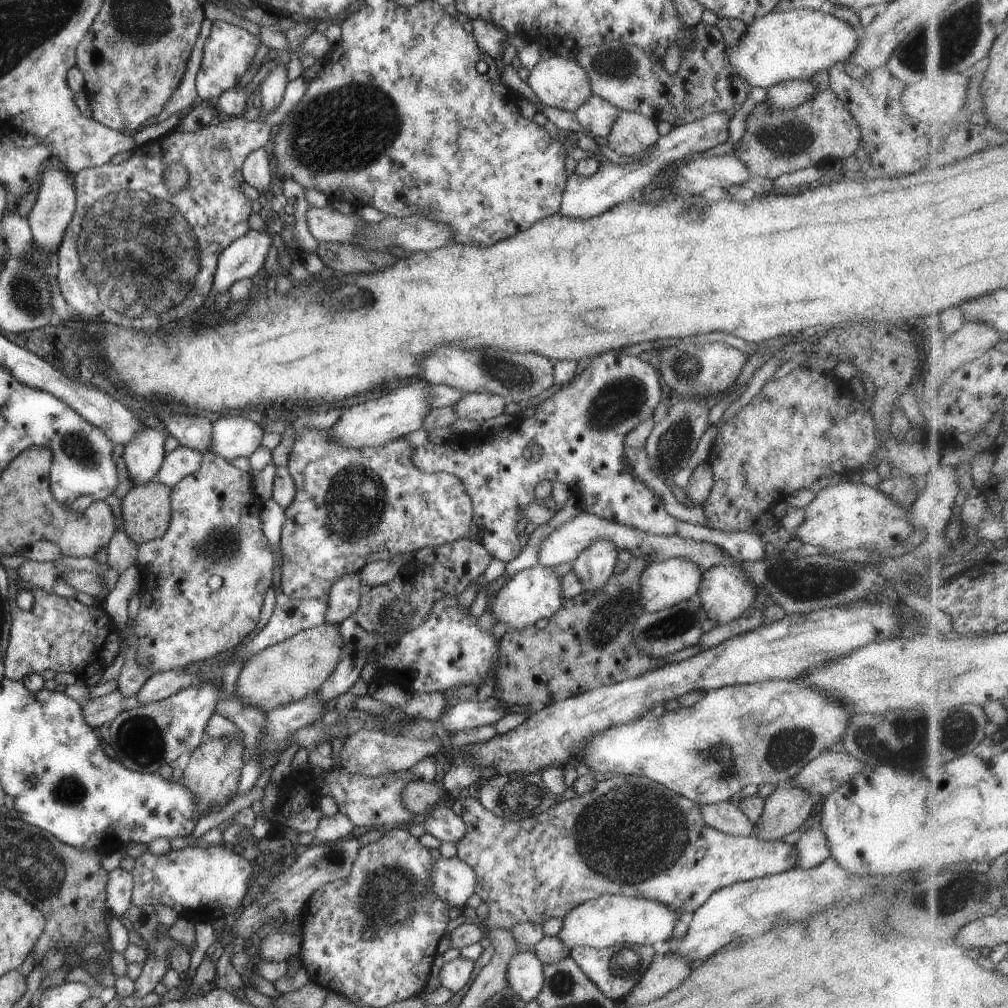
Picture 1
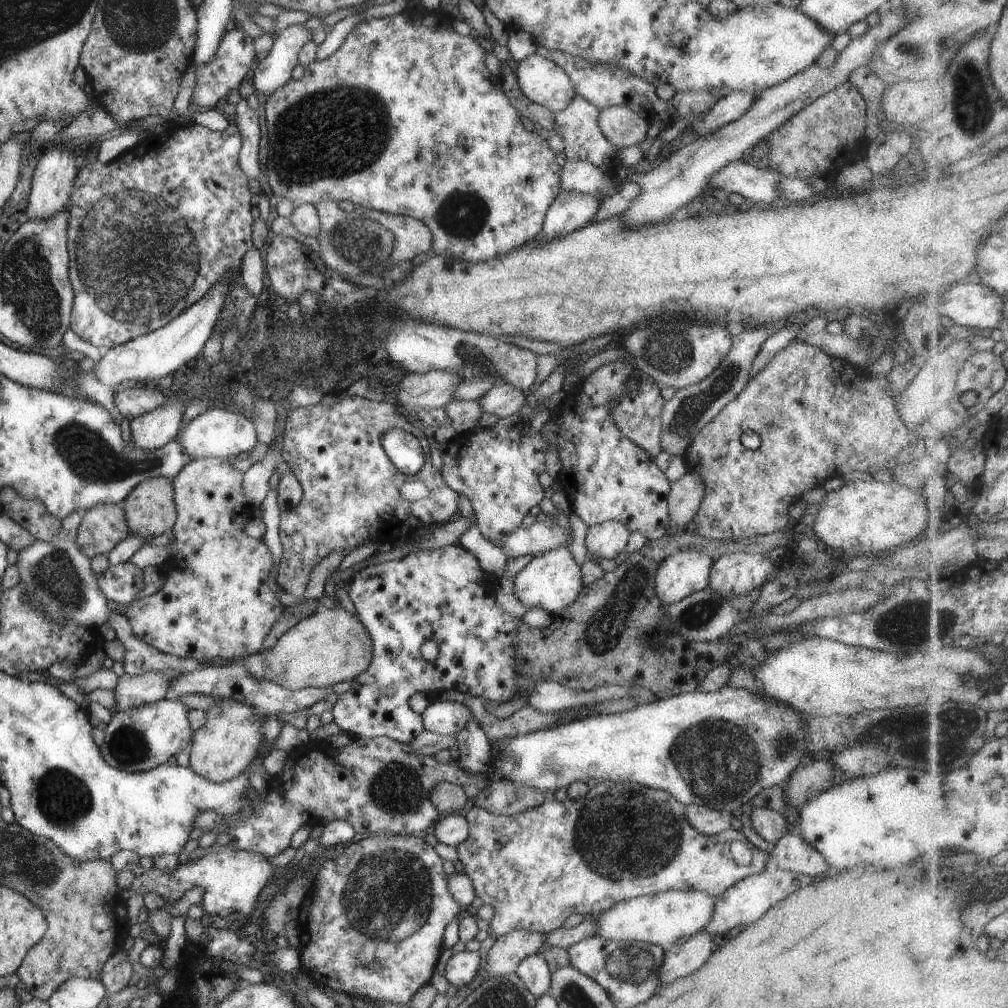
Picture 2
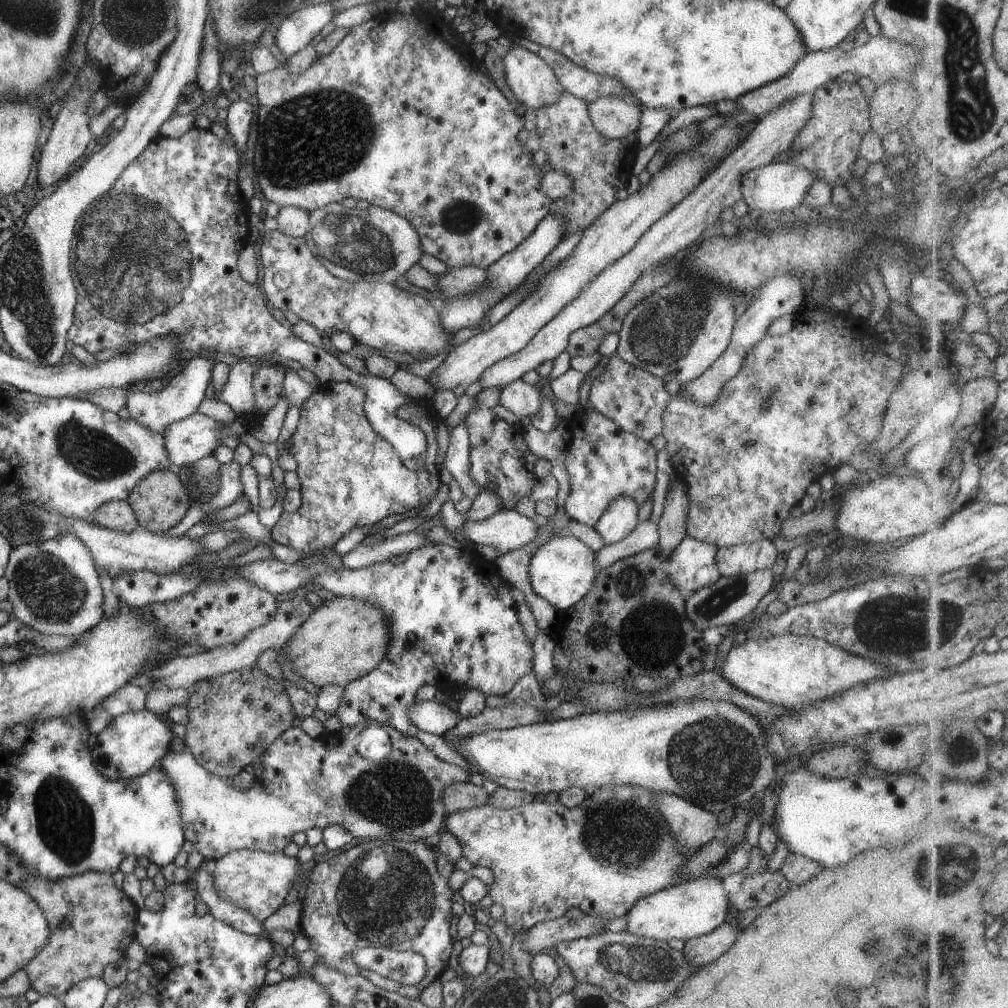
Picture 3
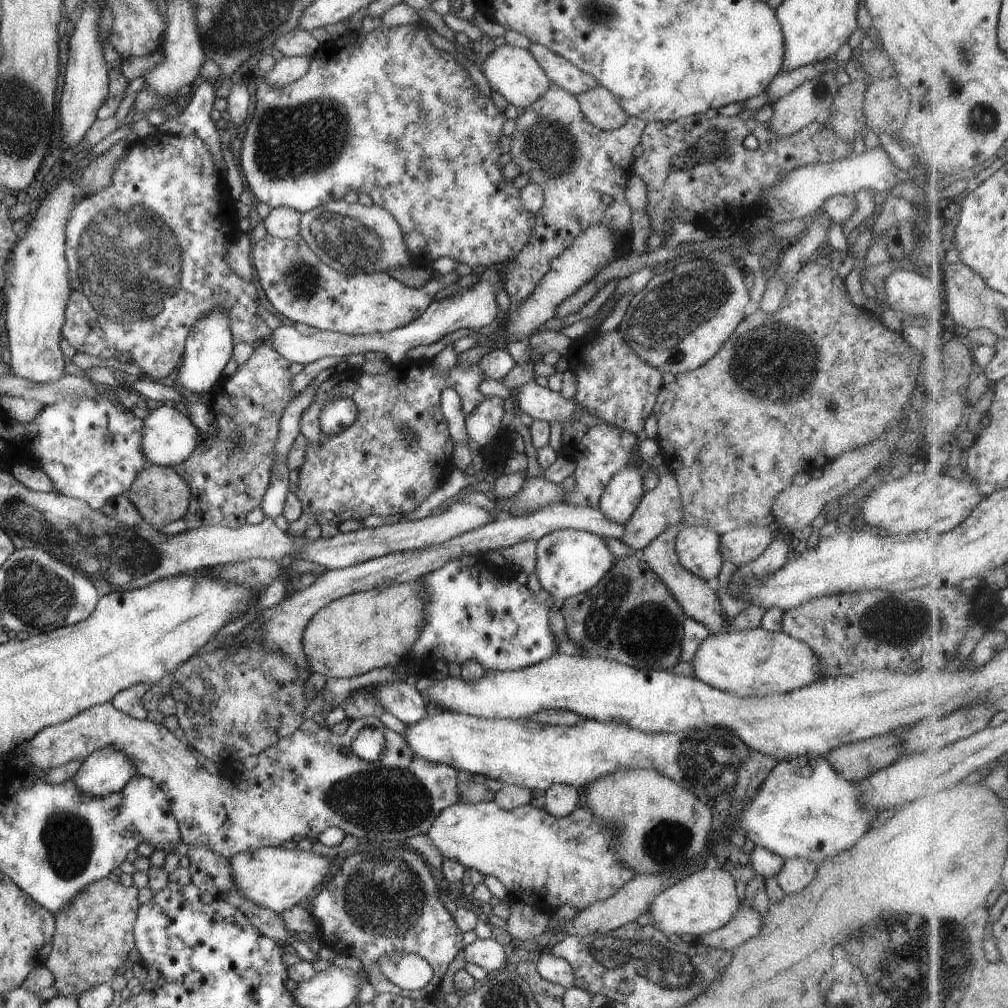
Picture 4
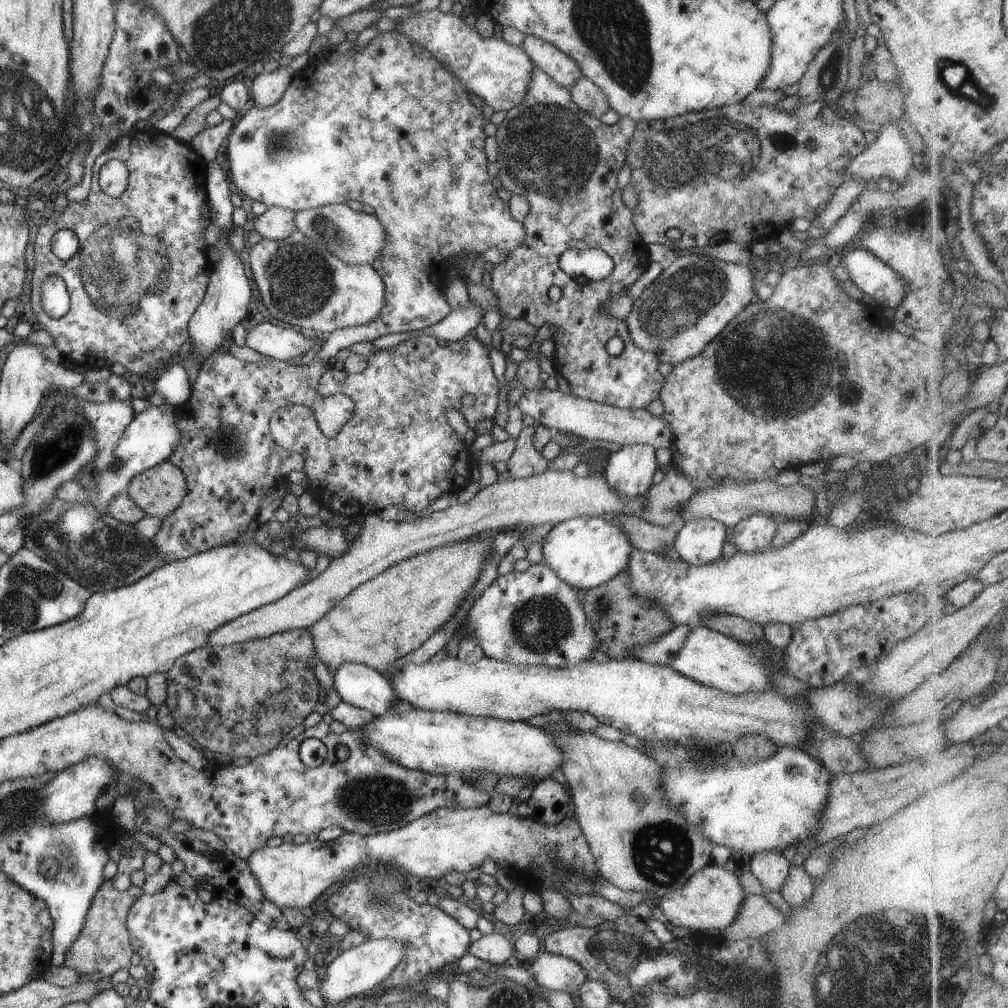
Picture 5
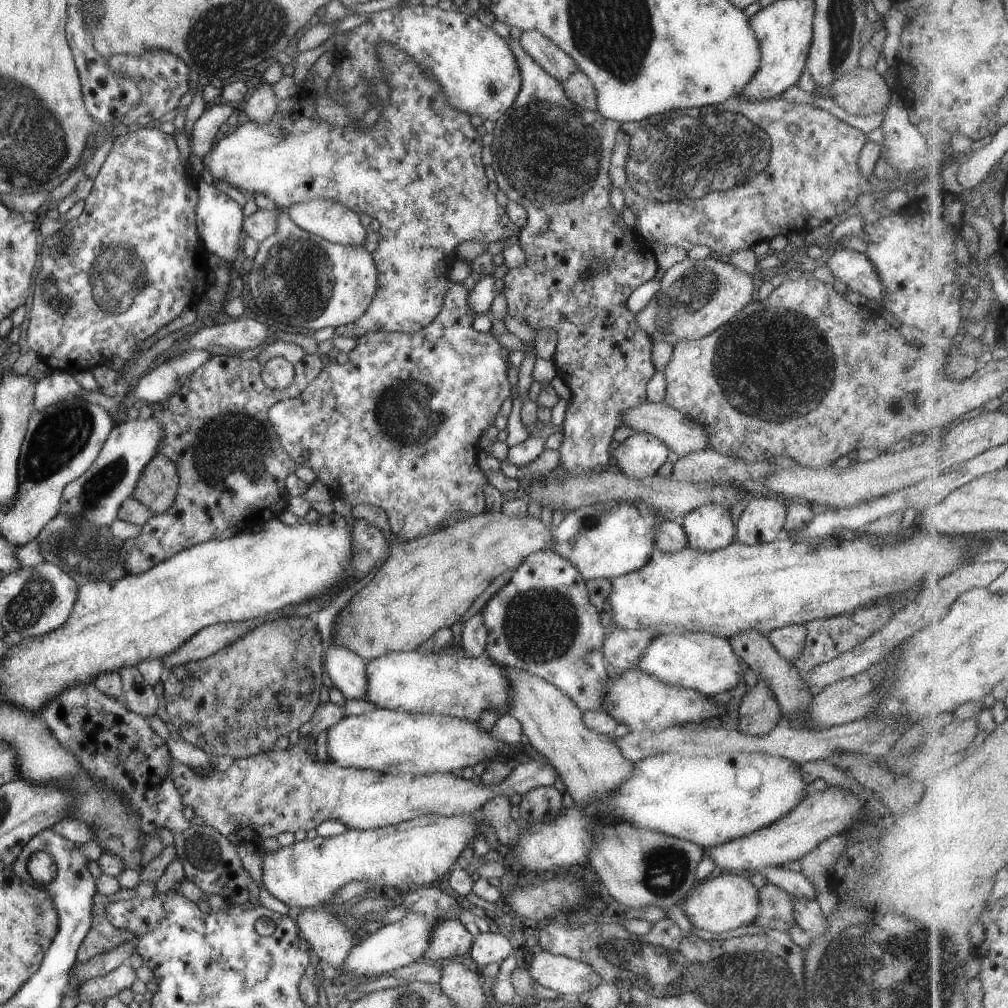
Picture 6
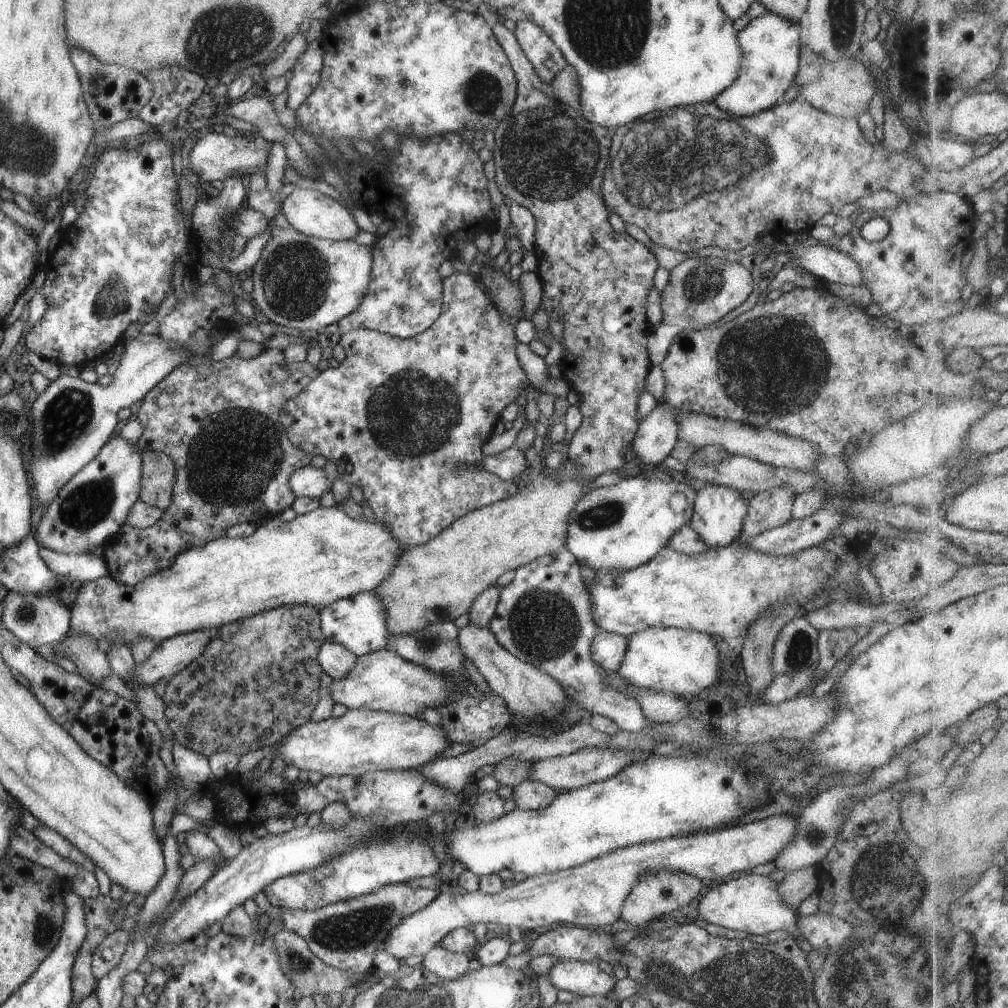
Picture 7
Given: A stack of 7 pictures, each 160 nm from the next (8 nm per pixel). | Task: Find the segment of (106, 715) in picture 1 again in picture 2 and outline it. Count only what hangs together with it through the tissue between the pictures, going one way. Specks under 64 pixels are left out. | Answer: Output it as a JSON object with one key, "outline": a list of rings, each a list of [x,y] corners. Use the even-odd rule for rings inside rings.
{"outline":[[[153,671],[134,677],[123,673],[118,676],[118,683],[114,688],[116,711],[113,713],[165,698],[167,687],[178,676],[176,673]]]}

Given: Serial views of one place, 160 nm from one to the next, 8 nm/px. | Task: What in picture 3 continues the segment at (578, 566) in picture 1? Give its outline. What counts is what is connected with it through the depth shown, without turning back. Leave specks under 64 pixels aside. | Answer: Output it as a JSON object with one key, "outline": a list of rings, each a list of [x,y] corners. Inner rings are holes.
{"outline":[[[627,495],[612,499],[600,514],[593,529],[604,545],[618,543],[637,524],[636,502]]]}

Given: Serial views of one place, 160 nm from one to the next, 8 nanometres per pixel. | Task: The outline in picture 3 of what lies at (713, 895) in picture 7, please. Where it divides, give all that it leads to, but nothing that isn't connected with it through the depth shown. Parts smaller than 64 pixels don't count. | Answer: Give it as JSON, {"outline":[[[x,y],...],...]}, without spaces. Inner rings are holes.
{"outline":[[[709,874],[641,897],[624,916],[627,933],[666,943],[673,938],[686,941],[711,932],[730,918],[728,894],[720,880]]]}

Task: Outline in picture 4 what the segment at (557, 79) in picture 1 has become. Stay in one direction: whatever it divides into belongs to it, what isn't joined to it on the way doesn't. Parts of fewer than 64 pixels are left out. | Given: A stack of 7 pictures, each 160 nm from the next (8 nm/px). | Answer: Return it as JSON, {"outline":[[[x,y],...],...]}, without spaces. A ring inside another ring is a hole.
{"outline":[[[504,44],[495,48],[483,60],[482,66],[479,67],[480,71],[484,74],[491,90],[498,92],[505,98],[511,112],[522,110],[535,102],[551,84],[548,76],[528,50]]]}

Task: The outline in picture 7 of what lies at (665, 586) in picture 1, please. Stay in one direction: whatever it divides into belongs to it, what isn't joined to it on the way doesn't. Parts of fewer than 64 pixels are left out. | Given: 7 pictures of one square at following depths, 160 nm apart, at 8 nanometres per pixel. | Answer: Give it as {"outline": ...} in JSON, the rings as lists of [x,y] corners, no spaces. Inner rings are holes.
{"outline":[[[710,483],[696,492],[688,524],[708,548],[724,547],[733,542],[740,534],[742,520],[746,512],[747,505],[738,490]]]}

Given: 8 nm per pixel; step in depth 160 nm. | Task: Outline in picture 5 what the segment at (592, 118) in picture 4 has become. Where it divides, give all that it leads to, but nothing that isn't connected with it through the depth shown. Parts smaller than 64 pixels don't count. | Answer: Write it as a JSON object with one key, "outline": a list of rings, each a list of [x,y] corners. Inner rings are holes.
{"outline":[[[579,77],[568,89],[571,100],[580,110],[587,112],[597,121],[609,109],[605,95],[588,78]]]}

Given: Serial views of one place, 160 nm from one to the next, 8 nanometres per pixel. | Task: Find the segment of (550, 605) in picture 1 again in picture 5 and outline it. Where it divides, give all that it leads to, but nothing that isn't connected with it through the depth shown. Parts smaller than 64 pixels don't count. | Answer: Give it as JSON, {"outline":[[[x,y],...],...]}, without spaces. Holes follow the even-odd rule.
{"outline":[[[581,515],[552,525],[541,541],[541,562],[575,590],[587,590],[625,570],[631,549],[628,534],[622,529],[601,517]]]}

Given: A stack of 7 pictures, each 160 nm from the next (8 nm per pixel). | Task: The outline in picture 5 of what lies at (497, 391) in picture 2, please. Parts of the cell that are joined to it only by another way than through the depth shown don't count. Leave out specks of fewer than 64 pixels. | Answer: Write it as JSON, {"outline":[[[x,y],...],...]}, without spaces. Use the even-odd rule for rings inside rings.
{"outline":[[[544,386],[525,392],[516,403],[520,414],[528,414],[535,424],[544,425],[554,432],[570,433],[586,440],[605,440],[621,445],[648,444],[654,449],[670,448],[673,435],[670,427],[661,417],[653,416],[645,409],[620,409],[565,394],[557,390],[549,390]]]}

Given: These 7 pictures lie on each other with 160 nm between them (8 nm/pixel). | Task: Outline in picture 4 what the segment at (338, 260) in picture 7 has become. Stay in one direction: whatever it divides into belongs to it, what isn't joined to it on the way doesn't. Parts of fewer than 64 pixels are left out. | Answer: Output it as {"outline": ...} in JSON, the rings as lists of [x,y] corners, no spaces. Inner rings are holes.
{"outline":[[[266,234],[254,241],[252,248],[251,266],[273,308],[295,324],[301,322],[321,331],[366,335],[405,326],[426,311],[439,290],[459,278],[450,271],[431,277],[419,288],[409,288],[385,271],[345,275],[319,260],[300,234],[288,239]]]}

